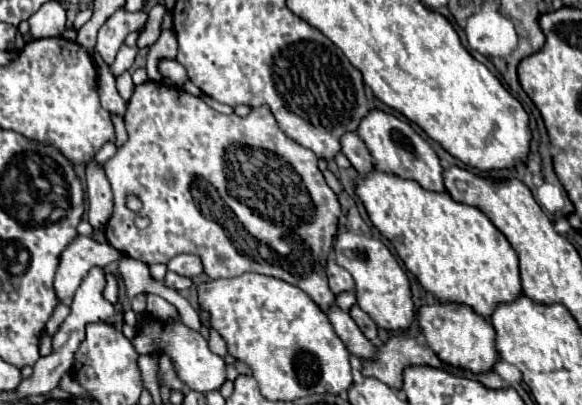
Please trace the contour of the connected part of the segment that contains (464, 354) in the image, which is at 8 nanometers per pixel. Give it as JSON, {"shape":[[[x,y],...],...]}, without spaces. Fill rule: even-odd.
{"shape":[[[434,301],[430,305],[422,305],[416,313],[416,319],[430,349],[444,363],[454,365],[454,367],[464,367],[474,373],[484,373],[494,367],[494,361],[498,361],[494,327],[482,315],[478,315],[472,307],[462,305],[462,303]]]}

